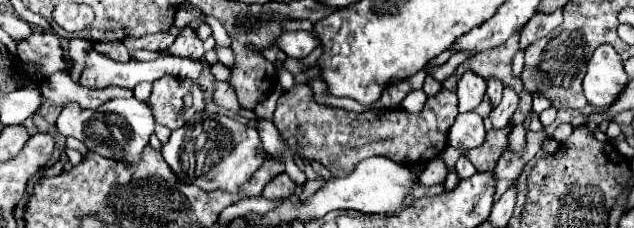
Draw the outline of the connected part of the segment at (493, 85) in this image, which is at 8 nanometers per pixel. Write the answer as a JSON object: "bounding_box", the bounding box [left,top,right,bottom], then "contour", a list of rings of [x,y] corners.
{"bounding_box":[486,78,502,108],"contour":[[[488,78],[488,90],[486,90],[486,94],[490,96],[492,108],[496,108],[496,104],[500,104],[500,98],[502,98],[502,82],[496,80],[496,78]]]}

